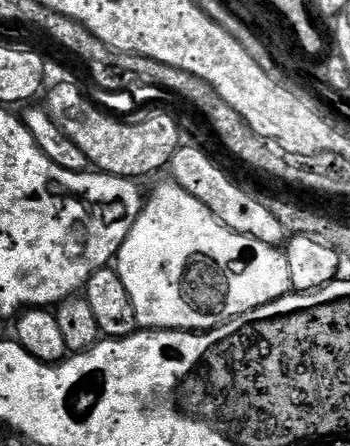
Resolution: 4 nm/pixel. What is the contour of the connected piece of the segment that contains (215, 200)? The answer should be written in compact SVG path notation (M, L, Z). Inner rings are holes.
M189 144L179 146L170 161L168 174L178 186L184 188L184 192L196 196L200 204L208 207L229 230L271 244L282 244L287 241L288 235L284 224L276 220L276 215L267 208L265 201L261 197L258 199L256 195L249 194L240 183L233 182L200 147Z

